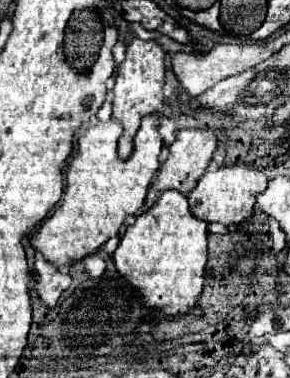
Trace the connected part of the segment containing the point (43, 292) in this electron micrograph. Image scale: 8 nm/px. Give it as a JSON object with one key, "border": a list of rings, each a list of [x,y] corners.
{"border":[[[36,260],[34,264],[38,276],[36,276],[36,282],[34,282],[34,290],[40,298],[40,302],[46,306],[46,308],[54,308],[60,294],[70,286],[72,278],[68,274],[62,274],[56,266],[52,266],[50,262],[46,260]]]}

